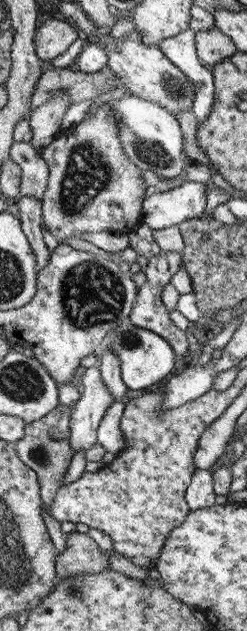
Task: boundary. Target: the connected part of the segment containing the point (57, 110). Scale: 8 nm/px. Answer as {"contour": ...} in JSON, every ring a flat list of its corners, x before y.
{"contour":[[59,89,50,97,48,102,33,109,27,118,30,122,32,139,31,144,41,153,61,131,63,115,72,104,70,94,60,92]]}

